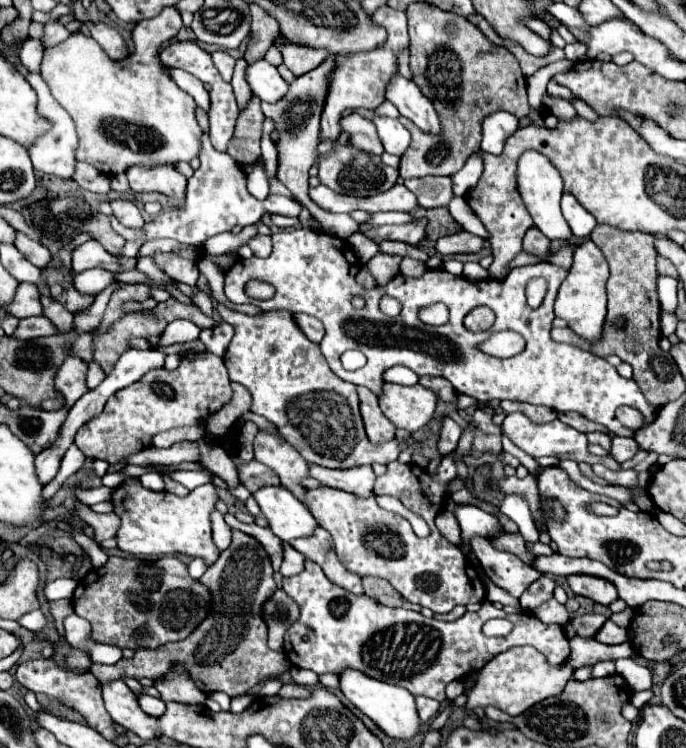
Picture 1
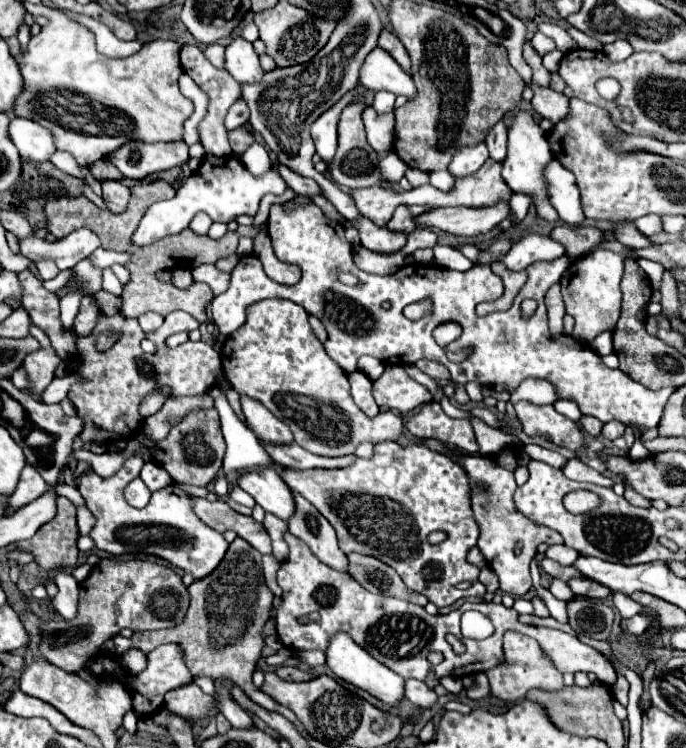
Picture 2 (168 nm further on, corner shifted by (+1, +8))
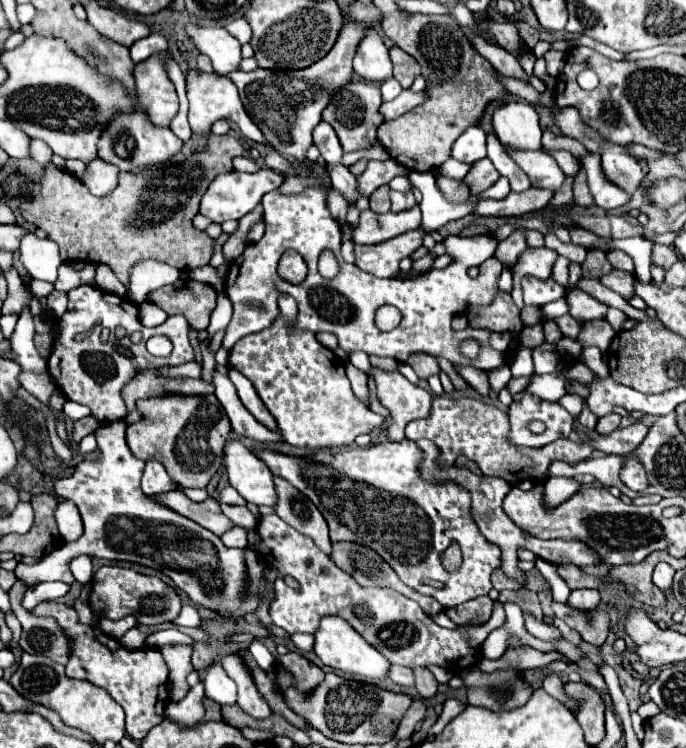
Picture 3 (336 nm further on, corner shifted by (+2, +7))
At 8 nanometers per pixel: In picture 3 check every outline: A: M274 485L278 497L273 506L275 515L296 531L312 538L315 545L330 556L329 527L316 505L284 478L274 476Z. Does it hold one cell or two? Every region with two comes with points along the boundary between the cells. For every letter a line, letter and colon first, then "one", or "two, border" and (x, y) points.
A: one

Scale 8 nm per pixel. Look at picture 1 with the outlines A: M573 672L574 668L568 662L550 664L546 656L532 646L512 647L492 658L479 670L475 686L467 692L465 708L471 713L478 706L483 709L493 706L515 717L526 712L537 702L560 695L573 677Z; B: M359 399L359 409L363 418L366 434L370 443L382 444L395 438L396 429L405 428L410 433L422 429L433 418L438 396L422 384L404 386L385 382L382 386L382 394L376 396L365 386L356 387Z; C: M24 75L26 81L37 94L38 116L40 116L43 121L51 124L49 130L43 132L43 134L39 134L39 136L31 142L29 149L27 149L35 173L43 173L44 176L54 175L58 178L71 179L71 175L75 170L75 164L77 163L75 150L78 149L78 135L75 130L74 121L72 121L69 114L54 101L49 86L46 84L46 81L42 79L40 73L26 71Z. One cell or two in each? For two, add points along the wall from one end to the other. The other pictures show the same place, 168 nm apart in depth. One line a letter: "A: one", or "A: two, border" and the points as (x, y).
A: one
B: two, border (379, 397), (378, 404), (383, 415), (396, 428)
C: one

